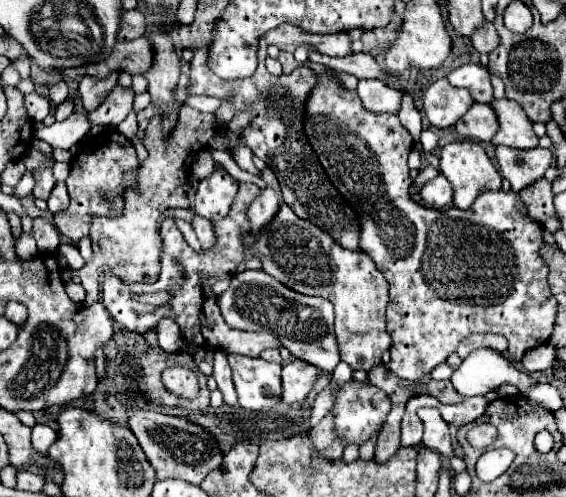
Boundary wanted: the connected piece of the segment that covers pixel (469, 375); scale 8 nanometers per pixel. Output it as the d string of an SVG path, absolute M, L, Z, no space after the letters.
M475 349L453 371L451 383L463 397L473 397L497 391L501 383L511 383L519 391L527 391L539 381L533 379L529 373L517 371L517 367L501 353L495 353L491 349Z

